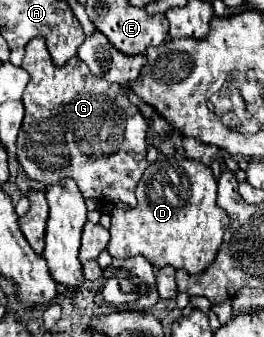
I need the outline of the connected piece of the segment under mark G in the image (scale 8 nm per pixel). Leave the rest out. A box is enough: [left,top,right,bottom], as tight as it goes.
[17,38,149,205]

